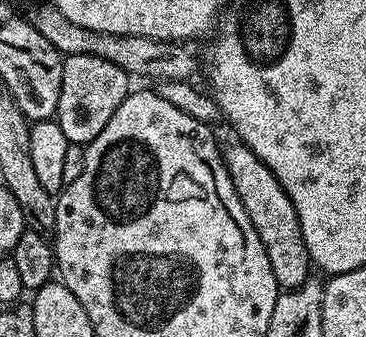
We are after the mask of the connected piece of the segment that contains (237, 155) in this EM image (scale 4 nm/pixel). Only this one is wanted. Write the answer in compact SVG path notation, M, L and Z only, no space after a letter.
M232 143L232 147L222 148L221 154L233 181L233 189L245 213L249 213L249 221L253 221L253 229L257 229L261 245L265 245L265 257L269 257L269 266L273 269L277 285L283 291L292 291L313 275L309 249L305 249L305 237L301 237L301 221L297 217L297 209L293 209L289 193L281 189L277 177L273 177L271 170L243 143Z

